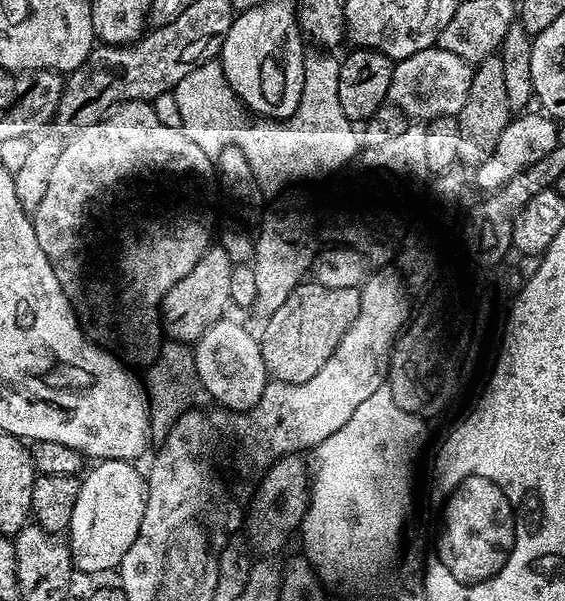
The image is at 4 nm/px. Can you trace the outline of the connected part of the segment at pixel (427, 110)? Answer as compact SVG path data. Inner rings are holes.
M432 47L419 50L394 65L387 101L401 109L411 121L429 122L438 116L457 117L470 93L475 69L452 50Z

